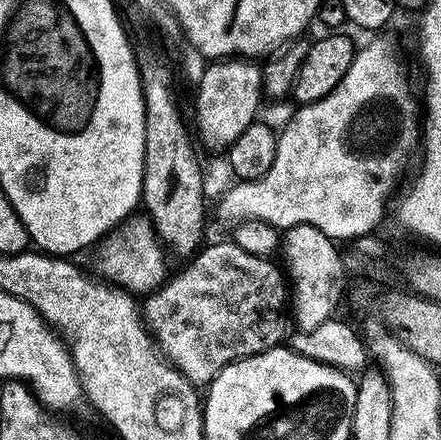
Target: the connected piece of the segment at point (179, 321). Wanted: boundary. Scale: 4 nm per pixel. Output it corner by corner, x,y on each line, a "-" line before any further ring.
224,238
221,244
205,243
191,257
190,263
176,277
169,279
160,285
159,288
147,293
145,302
142,304
143,321
150,331
152,339
155,340
156,346
159,348
163,358
177,368
191,384
197,386
208,386
216,375
226,366
230,366
236,360
244,360
248,356
257,356
263,352
269,352
271,348
277,347
281,343
280,340
284,336
284,331
290,328
290,307
289,307
289,285
286,283
285,273
282,271
281,265
275,259
267,256
255,256
254,254
246,254
246,250
242,250
242,246
232,243
231,239

